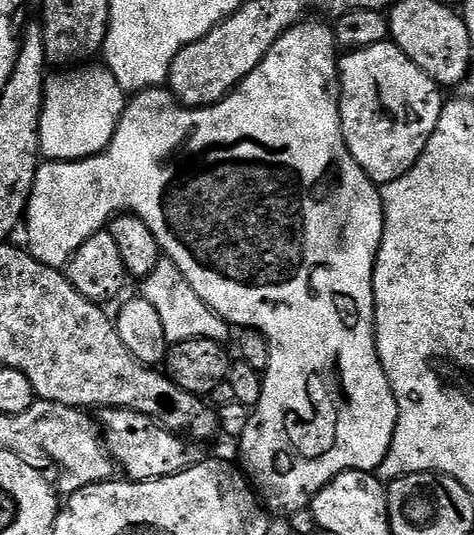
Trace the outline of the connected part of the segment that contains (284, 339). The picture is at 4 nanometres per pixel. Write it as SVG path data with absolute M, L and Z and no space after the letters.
M307 18L302 22L295 24L285 34L281 34L277 38L277 42L269 50L269 54L265 54L265 58L257 66L257 70L253 70L253 74L249 74L242 82L228 92L223 100L219 100L215 104L208 104L205 108L184 108L177 106L177 101L170 91L164 90L162 87L146 89L134 97L123 109L123 117L119 119L117 130L113 134L113 138L109 142L109 146L104 152L99 152L95 156L90 156L84 160L72 160L70 162L43 162L40 163L39 169L35 172L35 181L33 182L33 190L31 197L27 199L27 211L25 213L25 228L27 224L27 244L26 251L31 253L33 258L37 258L37 262L41 262L50 268L66 269L71 256L81 246L81 242L85 242L95 232L102 232L108 227L110 221L116 216L123 213L131 213L140 216L145 222L145 226L149 226L149 230L153 230L153 238L157 238L160 253L164 257L167 256L175 263L175 268L180 272L182 279L191 287L192 290L207 303L208 308L226 320L228 325L240 328L255 328L265 339L269 346L269 366L266 372L262 373L263 389L261 390L261 402L252 411L249 418L249 426L245 426L245 434L238 437L239 456L243 459L241 463L242 471L245 473L248 481L253 485L260 501L265 505L268 513L282 516L282 518L290 517L295 511L305 511L310 509L311 500L315 497L329 481L338 474L338 472L375 472L381 466L381 462L385 458L385 454L389 454L389 446L393 442L393 434L397 426L397 414L399 407L397 406L397 398L393 394L393 390L389 386L389 378L385 374L385 370L379 361L377 354L377 346L375 345L375 299L373 298L373 274L375 273L375 259L379 253L381 246L381 238L383 237L383 193L365 174L365 170L361 170L361 166L357 166L357 162L353 158L353 154L349 154L347 143L343 137L343 127L341 126L341 118L339 117L339 60L337 53L337 45L335 42L335 33L332 25L322 24L322 19Z

